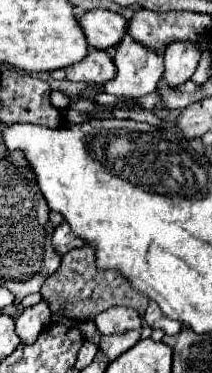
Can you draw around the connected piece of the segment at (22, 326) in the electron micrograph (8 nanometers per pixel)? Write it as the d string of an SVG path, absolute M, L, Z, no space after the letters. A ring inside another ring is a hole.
M40 301L34 307L26 307L22 315L16 319L16 335L24 345L32 345L40 331L52 321L52 313L46 305L46 301Z

